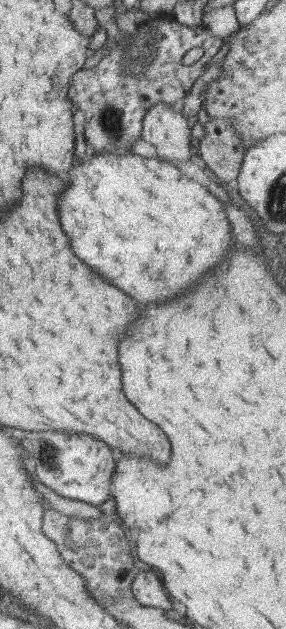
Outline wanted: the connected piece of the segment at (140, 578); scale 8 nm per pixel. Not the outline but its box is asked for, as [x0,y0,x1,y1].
[131,570,173,610]

